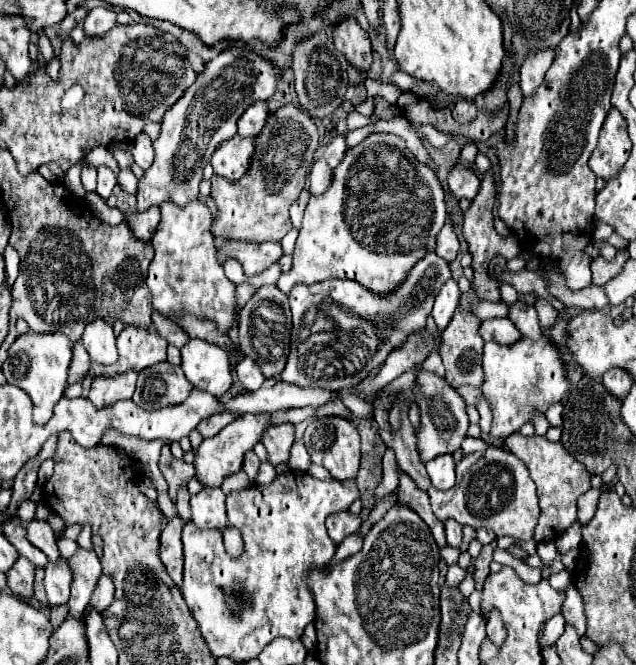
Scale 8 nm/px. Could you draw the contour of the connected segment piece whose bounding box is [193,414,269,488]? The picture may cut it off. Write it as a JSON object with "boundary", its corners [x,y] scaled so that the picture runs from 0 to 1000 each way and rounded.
{"boundary":[[[382,623],[360,641],[354,641],[338,659],[322,659],[319,668],[307,677],[307,719],[316,725],[316,731],[347,731],[354,716],[363,716],[379,707],[379,695],[388,677],[395,677],[404,665],[410,665],[410,653],[420,638],[420,623]]]}

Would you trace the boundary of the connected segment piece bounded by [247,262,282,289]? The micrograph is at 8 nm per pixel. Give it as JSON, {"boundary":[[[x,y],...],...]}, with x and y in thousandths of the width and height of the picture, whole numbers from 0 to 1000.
{"boundary":[[[434,394],[412,411],[392,418],[390,426],[401,435],[407,435],[415,429],[432,429],[439,415],[442,414],[442,400]]]}

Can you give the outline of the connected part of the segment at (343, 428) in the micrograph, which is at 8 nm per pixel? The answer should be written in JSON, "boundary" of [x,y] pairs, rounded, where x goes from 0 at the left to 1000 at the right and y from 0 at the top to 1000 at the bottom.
{"boundary":[[[511,626],[492,632],[483,647],[480,647],[480,674],[489,686],[489,698],[508,701],[524,722],[542,725],[542,722],[558,722],[561,707],[564,707],[564,650],[555,635],[533,629],[533,626]]]}

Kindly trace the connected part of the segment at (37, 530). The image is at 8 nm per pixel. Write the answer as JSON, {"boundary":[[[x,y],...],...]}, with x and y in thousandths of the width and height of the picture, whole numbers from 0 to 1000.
{"boundary":[[[58,782],[46,785],[42,788],[42,809],[52,821],[58,821],[77,839],[77,845],[90,845],[90,839],[93,839],[90,809],[74,785],[58,785]]]}

